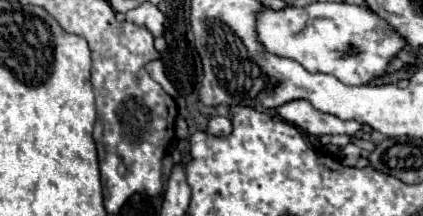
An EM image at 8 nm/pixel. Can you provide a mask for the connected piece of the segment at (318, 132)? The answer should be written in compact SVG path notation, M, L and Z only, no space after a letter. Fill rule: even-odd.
M290 100L278 108L278 114L294 124L296 128L312 134L312 136L324 136L324 134L350 134L362 130L362 124L356 120L340 120L338 116L326 114L316 110L308 100Z

